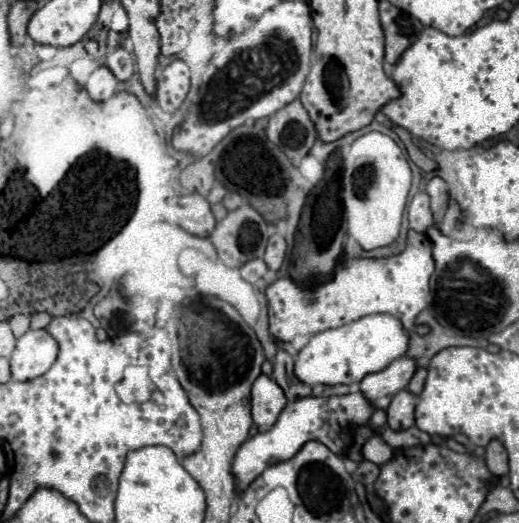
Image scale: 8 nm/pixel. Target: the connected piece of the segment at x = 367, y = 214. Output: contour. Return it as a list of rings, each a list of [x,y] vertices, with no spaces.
[[[371,131],[359,137],[343,159],[341,199],[347,213],[349,235],[363,251],[389,247],[401,231],[403,211],[411,189],[411,167],[399,145],[383,133]]]

